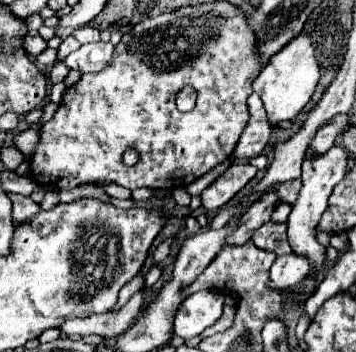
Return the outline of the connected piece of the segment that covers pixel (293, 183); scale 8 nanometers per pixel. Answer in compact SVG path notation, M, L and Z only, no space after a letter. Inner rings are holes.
M287 180L285 184L273 186L273 190L269 190L269 192L277 192L279 202L285 202L285 204L293 206L297 196L299 196L299 190L301 190L301 180Z

